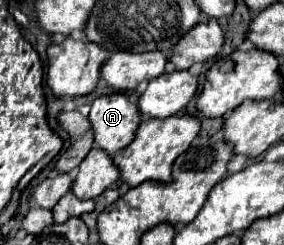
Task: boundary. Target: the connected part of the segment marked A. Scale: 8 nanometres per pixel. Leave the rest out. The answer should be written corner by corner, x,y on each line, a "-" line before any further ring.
122,93
98,97
88,115
94,131
94,143
108,155
116,155
128,143
140,125
140,113

